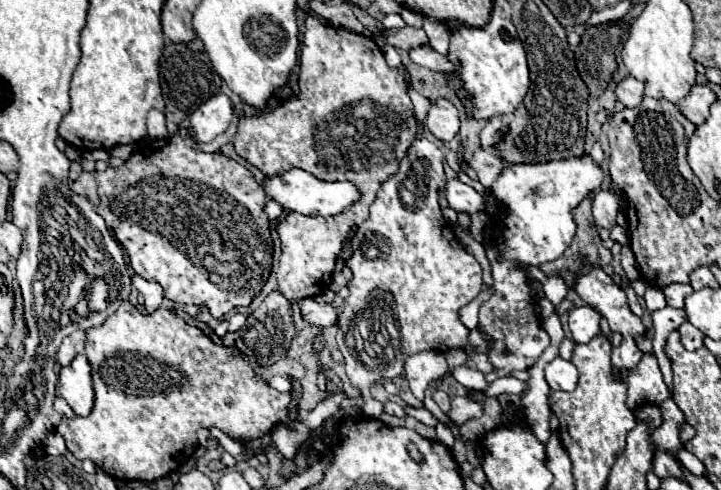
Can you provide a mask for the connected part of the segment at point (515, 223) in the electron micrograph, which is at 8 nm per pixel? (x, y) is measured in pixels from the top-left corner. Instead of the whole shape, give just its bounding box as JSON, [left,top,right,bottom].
[479,153,603,381]

